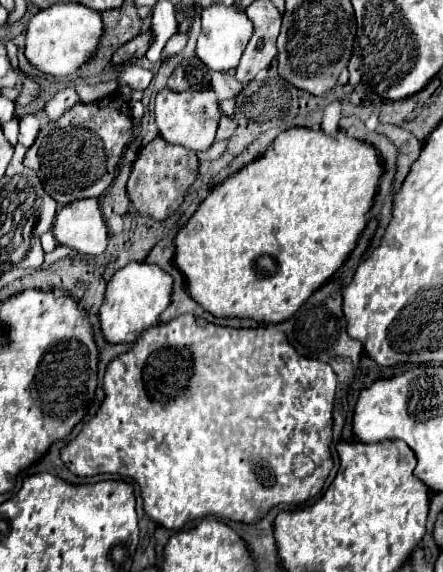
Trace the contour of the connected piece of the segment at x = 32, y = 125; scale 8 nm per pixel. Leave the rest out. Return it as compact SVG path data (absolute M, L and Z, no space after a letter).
M24 115L20 119L20 133L18 133L18 143L22 143L24 147L30 147L30 143L36 141L40 131L40 121L36 119L36 115Z

